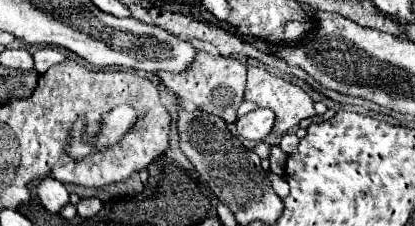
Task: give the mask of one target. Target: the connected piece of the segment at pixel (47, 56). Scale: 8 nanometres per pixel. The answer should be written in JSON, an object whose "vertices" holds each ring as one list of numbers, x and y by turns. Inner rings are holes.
{"vertices":[[43,48,43,50,37,50,37,52,33,54,33,58,35,58,35,70,37,70,39,74,43,74,43,72,49,70,53,64,63,62,63,60,65,60,65,54,61,54,61,52,55,50,55,48]]}

